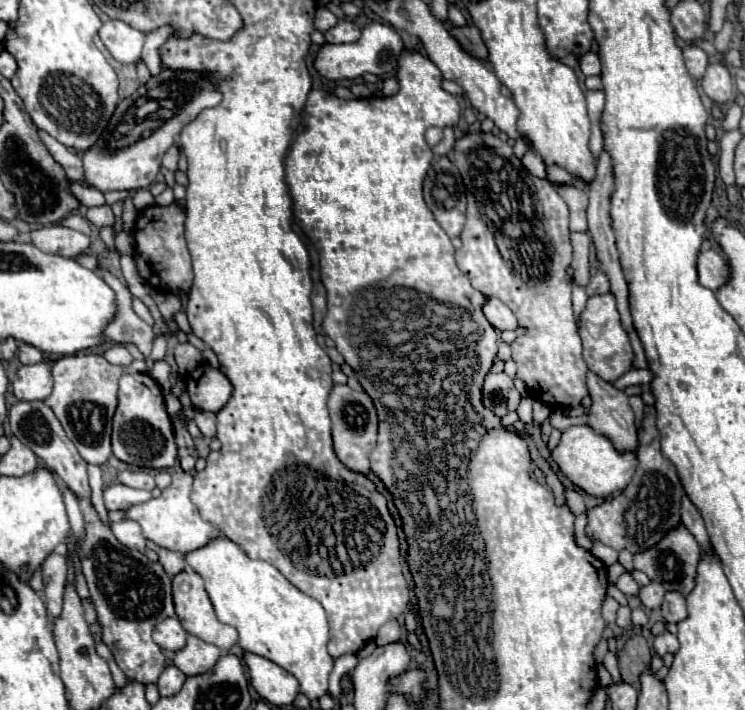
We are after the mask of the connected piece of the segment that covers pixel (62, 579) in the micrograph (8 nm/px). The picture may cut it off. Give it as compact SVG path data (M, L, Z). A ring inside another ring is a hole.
M52 552L42 564L42 576L48 612L52 616L58 616L62 610L62 592L66 584L66 558Z

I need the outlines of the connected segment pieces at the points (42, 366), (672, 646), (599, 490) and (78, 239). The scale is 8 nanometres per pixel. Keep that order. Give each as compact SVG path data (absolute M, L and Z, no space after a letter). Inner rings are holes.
M46 362L22 366L16 374L16 380L12 382L12 388L14 388L14 396L20 402L46 400L52 392L50 366Z
M665 631L663 634L655 637L653 649L656 650L656 654L660 654L660 656L664 656L666 652L674 654L674 652L678 650L678 639L676 635Z
M570 426L566 432L562 432L562 438L550 456L574 486L596 498L608 498L610 494L624 490L638 464L634 454L616 452L612 444L604 436L594 434L590 426Z
M44 226L40 230L30 232L32 244L38 246L42 252L60 254L68 258L76 258L84 254L90 246L90 238L82 232L70 230L66 226Z

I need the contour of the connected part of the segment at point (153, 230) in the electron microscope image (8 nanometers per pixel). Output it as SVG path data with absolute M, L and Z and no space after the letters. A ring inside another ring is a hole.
M176 204L172 206L148 206L140 212L136 224L134 224L134 240L136 240L136 252L134 260L138 266L140 276L154 288L178 292L180 288L188 290L192 284L192 266L190 266L190 254L186 248L184 238L184 212Z

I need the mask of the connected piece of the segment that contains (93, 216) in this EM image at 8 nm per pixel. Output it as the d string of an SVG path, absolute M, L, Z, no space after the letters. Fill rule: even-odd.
M100 206L100 208L88 208L88 216L86 216L96 228L106 228L106 226L114 226L114 214L110 210L110 206Z

